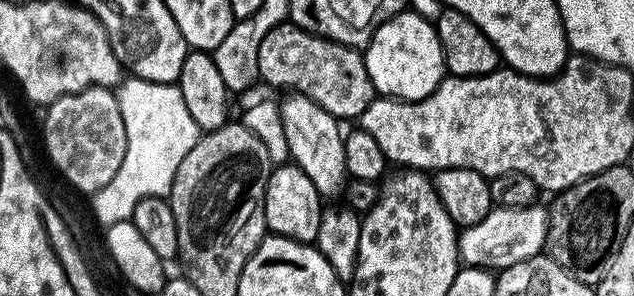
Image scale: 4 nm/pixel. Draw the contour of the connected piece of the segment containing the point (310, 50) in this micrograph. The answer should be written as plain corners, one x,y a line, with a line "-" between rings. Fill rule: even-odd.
290,23
273,27
273,31
269,31
265,39
261,39
261,52
257,54
257,63
260,78
264,82
267,80
269,84
276,85
279,89
287,89
283,91
294,91
303,97
313,99
313,103
325,107
325,111
329,111
336,119
359,118
365,107
369,107
369,103
377,97
373,83
369,79
367,65
363,61
363,53
358,48
331,41
328,37
319,37
316,33
310,33

